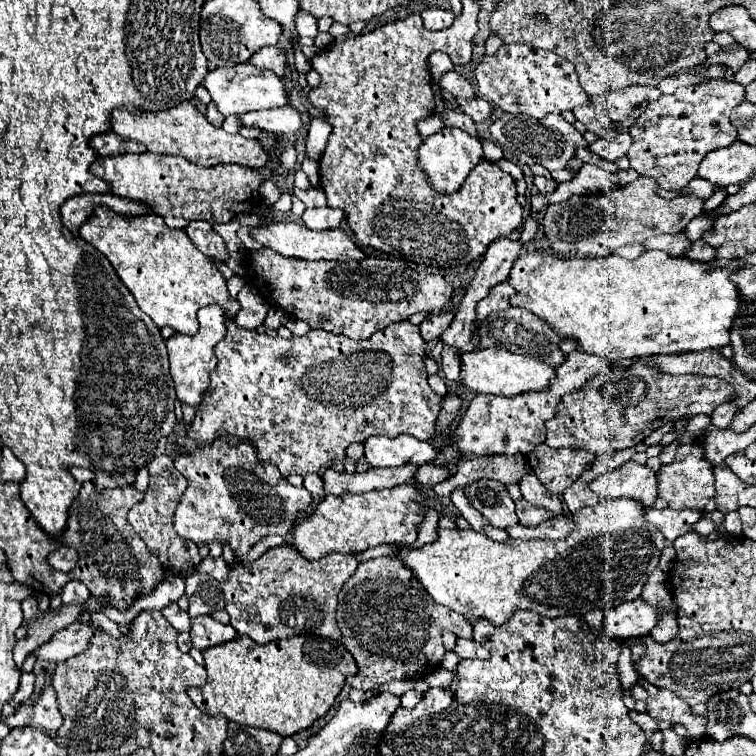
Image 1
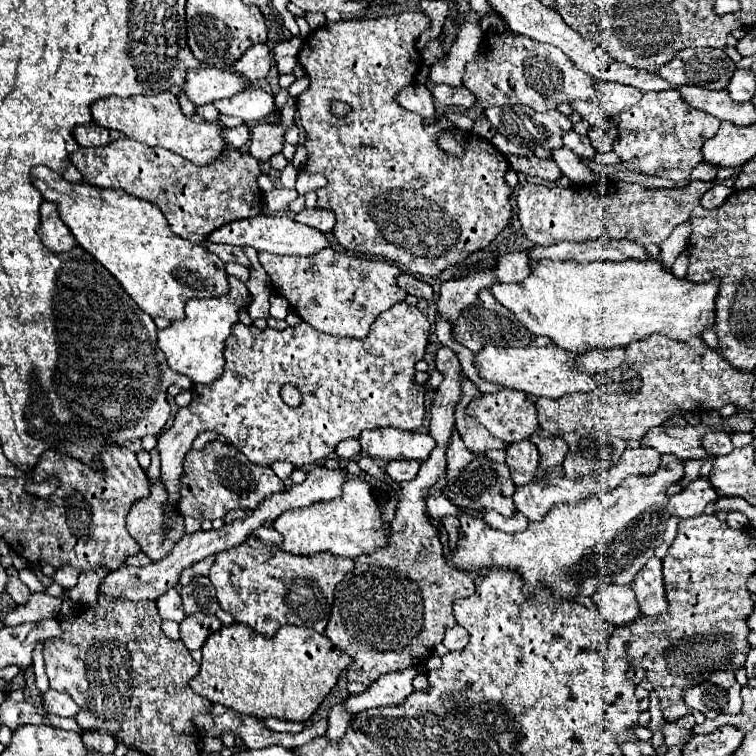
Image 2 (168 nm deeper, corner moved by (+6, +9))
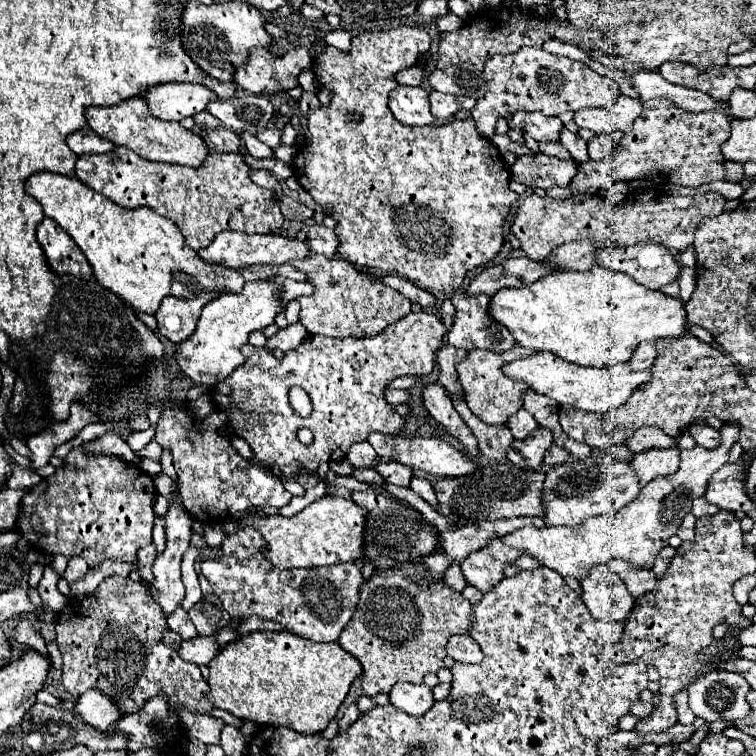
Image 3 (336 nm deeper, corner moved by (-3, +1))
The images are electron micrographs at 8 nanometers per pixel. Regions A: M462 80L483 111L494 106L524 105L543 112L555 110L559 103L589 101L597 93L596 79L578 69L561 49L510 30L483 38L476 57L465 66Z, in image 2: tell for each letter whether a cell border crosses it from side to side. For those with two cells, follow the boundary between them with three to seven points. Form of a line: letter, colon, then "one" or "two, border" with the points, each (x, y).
A: one

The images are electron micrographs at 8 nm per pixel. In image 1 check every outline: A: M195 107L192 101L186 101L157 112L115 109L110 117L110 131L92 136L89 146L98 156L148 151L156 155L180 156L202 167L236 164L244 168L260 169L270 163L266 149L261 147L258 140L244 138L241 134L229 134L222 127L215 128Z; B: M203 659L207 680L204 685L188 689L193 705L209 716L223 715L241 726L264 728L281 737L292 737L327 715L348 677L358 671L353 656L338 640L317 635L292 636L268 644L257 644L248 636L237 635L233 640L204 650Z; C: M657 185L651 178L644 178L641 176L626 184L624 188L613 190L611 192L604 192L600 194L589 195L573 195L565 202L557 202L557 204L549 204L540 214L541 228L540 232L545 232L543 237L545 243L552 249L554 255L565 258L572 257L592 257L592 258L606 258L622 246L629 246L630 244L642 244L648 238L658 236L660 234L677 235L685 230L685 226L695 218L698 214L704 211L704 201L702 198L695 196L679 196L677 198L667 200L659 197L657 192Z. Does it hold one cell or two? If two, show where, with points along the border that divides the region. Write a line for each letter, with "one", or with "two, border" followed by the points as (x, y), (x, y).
A: two, border (110, 131), (112, 130), (123, 137), (139, 141), (147, 150)
B: one
C: one

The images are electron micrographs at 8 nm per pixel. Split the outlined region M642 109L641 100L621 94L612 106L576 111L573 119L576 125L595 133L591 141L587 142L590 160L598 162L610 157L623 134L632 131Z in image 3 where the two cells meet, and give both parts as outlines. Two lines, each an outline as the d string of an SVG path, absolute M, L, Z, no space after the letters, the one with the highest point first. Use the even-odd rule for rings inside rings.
M620 95L614 105L587 108L575 112L576 125L595 134L629 133L642 113L641 100Z
M594 134L590 142L587 142L588 155L591 161L602 161L617 147L622 140L623 134Z

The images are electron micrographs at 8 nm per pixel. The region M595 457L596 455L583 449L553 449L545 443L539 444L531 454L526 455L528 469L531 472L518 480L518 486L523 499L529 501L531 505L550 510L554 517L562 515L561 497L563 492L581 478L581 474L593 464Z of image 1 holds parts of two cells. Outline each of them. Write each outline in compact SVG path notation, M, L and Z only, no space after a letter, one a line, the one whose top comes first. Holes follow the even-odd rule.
M539 444L526 455L528 469L552 494L562 497L566 488L572 486L587 470L596 455L578 448L553 449Z
M527 473L518 480L518 486L524 500L531 505L550 510L554 517L562 515L561 497L552 494L539 478L533 473Z

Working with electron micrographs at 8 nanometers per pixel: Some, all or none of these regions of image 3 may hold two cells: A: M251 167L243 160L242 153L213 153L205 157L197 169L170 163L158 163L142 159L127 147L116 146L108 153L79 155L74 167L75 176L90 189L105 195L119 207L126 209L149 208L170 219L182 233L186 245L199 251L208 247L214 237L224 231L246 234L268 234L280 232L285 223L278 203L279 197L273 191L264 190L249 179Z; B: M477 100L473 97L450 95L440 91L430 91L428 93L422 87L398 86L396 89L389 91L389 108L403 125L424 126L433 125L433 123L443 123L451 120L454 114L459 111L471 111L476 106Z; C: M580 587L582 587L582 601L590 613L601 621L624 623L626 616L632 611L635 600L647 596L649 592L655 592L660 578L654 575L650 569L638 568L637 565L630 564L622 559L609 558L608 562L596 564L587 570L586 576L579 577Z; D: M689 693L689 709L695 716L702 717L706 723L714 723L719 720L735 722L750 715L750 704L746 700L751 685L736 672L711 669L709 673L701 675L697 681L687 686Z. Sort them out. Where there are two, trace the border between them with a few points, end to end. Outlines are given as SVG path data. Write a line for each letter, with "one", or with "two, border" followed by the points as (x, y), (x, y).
A: one
B: two, border (429, 93), (430, 112), (436, 122)
C: two, border (604, 564), (625, 584), (627, 590), (635, 599)
D: one

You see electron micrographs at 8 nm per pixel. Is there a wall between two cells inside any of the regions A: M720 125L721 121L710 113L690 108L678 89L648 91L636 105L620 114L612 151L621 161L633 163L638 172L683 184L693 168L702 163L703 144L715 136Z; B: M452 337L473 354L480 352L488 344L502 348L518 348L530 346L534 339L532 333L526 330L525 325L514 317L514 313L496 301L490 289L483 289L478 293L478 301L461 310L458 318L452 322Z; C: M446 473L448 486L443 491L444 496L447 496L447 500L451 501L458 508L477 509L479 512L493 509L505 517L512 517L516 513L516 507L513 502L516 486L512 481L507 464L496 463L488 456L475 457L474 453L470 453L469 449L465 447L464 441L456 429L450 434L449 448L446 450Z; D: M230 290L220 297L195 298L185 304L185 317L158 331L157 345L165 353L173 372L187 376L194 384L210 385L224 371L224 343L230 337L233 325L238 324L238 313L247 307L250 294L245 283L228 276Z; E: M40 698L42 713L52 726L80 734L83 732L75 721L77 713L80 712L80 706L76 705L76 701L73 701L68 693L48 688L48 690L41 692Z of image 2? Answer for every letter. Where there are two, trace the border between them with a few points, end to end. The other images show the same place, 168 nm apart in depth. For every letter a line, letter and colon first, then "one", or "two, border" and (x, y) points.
A: one
B: one
C: two, border (475, 457), (458, 473), (453, 484), (448, 486)
D: one
E: two, border (46, 716), (50, 713), (62, 717), (72, 716), (74, 718)

